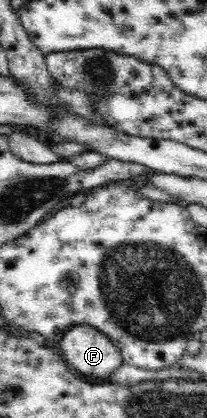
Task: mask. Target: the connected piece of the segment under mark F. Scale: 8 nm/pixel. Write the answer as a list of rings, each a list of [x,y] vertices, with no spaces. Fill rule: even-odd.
[[[88,325],[70,328],[59,343],[63,360],[83,379],[110,378],[123,365],[120,350],[108,337]]]

